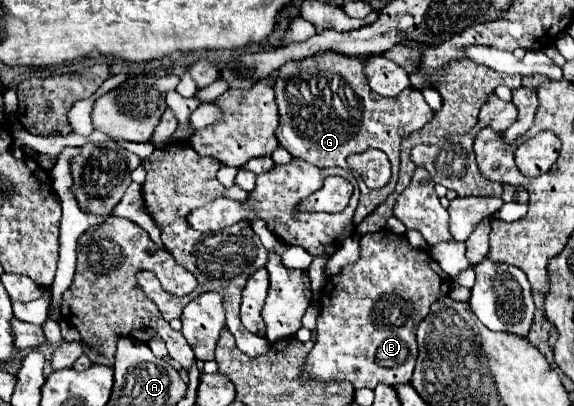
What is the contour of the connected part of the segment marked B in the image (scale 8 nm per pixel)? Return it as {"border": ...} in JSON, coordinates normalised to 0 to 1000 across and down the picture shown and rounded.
{"border":[[[681,569],[632,579],[625,643],[608,658],[598,658],[591,677],[573,682],[559,717],[556,736],[559,766],[552,781],[552,845],[531,884],[524,914],[528,943],[566,948],[608,938],[618,958],[629,953],[653,958],[660,943],[671,948],[713,943],[730,869],[723,815],[730,796],[744,781],[744,766],[751,766],[751,751],[779,732],[782,712],[786,682],[761,653],[761,643],[751,638],[747,623],[720,613],[709,599],[706,579],[688,579]]]}

